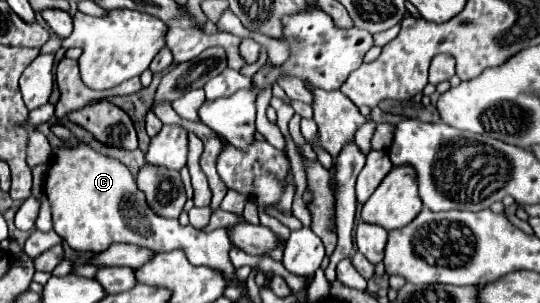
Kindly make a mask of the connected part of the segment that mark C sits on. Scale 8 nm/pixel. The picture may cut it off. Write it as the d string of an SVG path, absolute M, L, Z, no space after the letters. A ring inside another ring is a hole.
M84 142L72 148L54 148L44 180L44 194L52 208L54 230L76 252L100 254L112 244L136 244L152 248L154 252L180 248L194 266L210 266L220 268L220 272L236 274L228 258L232 242L228 240L226 228L206 234L190 224L182 226L176 218L158 216L148 206L144 192L138 190L136 178L128 168Z

